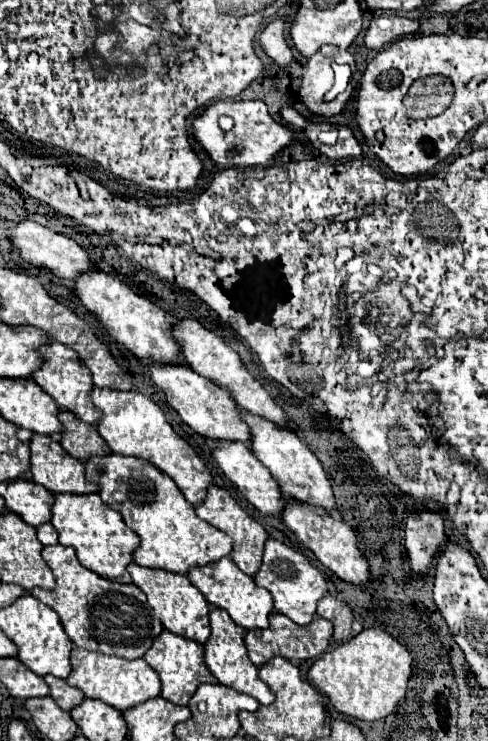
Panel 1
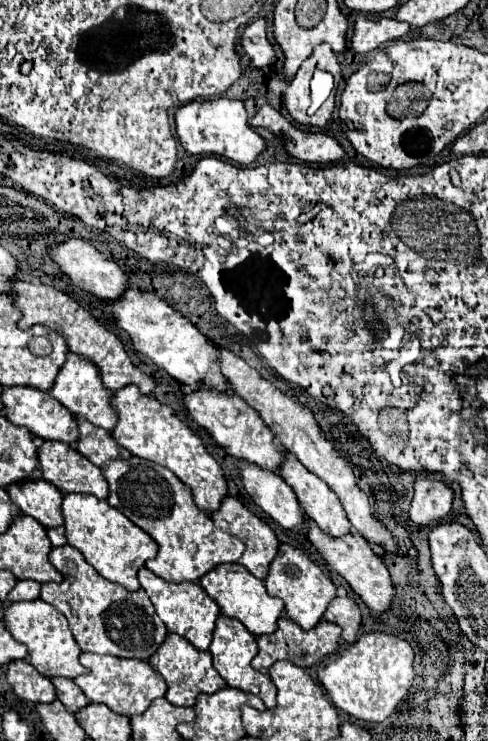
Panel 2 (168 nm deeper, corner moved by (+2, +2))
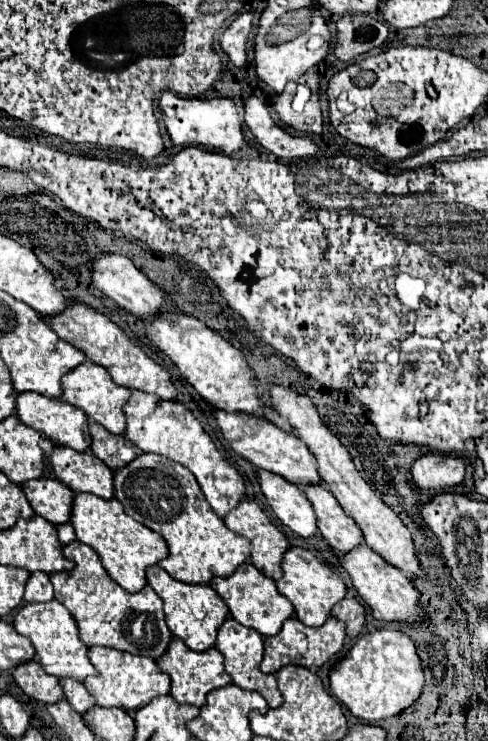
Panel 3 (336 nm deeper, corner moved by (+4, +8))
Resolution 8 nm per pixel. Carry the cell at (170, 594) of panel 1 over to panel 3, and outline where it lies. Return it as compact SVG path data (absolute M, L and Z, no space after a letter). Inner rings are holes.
M158 564L150 566L146 572L148 586L164 600L164 610L166 610L166 624L170 632L186 642L188 648L196 652L204 652L208 648L214 648L216 644L216 634L222 622L228 618L228 606L222 602L222 598L206 584L184 584L174 580L164 568Z

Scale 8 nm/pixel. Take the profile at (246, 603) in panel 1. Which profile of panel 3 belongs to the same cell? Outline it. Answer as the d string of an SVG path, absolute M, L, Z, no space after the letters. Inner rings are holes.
M252 562L242 564L228 578L214 578L210 582L210 586L226 602L226 606L230 608L230 616L236 622L240 622L240 624L244 624L248 628L254 628L262 636L274 636L276 632L280 632L284 620L294 614L294 606L278 592L276 582L270 580L270 578L266 578L262 572L258 572Z

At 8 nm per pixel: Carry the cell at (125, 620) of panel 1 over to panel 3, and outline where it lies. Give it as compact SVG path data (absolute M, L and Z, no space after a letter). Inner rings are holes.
M72 542L64 546L64 556L76 562L74 570L54 572L50 574L50 580L54 584L54 598L64 604L76 618L80 628L80 640L88 646L106 646L158 660L172 640L172 632L164 622L162 598L158 598L150 586L144 586L138 594L130 594L120 588L106 574L94 548L82 542Z

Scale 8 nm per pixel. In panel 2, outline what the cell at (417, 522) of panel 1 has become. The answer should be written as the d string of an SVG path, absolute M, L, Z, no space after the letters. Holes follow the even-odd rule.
M434 476L418 478L414 484L414 498L410 506L410 520L424 528L444 520L452 508L452 490Z

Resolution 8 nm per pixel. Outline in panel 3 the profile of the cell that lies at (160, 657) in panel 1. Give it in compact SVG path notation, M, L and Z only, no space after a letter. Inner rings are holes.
M172 638L170 648L156 662L172 678L170 696L182 704L204 706L208 692L222 688L222 686L228 686L232 682L232 678L224 670L224 656L216 648L210 648L206 652L194 652L180 638Z

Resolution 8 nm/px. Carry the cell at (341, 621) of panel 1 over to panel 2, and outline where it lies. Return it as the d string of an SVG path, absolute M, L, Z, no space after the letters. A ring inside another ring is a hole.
M336 596L328 604L328 608L324 612L324 618L342 628L344 642L348 642L348 644L356 642L358 628L360 628L360 608L358 608L358 604L354 600L350 600L348 596L344 596L344 598Z

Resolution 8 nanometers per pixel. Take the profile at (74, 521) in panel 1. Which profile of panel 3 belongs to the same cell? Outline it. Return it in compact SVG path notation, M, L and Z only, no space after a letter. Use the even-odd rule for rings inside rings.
M76 494L72 526L78 540L92 546L100 554L110 578L114 578L128 592L140 592L146 586L146 568L168 556L168 546L162 536L130 518L116 498L102 500L94 494Z

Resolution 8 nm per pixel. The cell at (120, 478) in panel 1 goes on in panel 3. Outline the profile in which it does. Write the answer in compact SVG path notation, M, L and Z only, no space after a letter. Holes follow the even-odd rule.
M142 454L114 472L114 496L140 524L162 534L170 556L160 566L180 582L208 584L216 576L230 576L250 558L250 540L228 530L210 508L196 478L184 466L158 454Z

